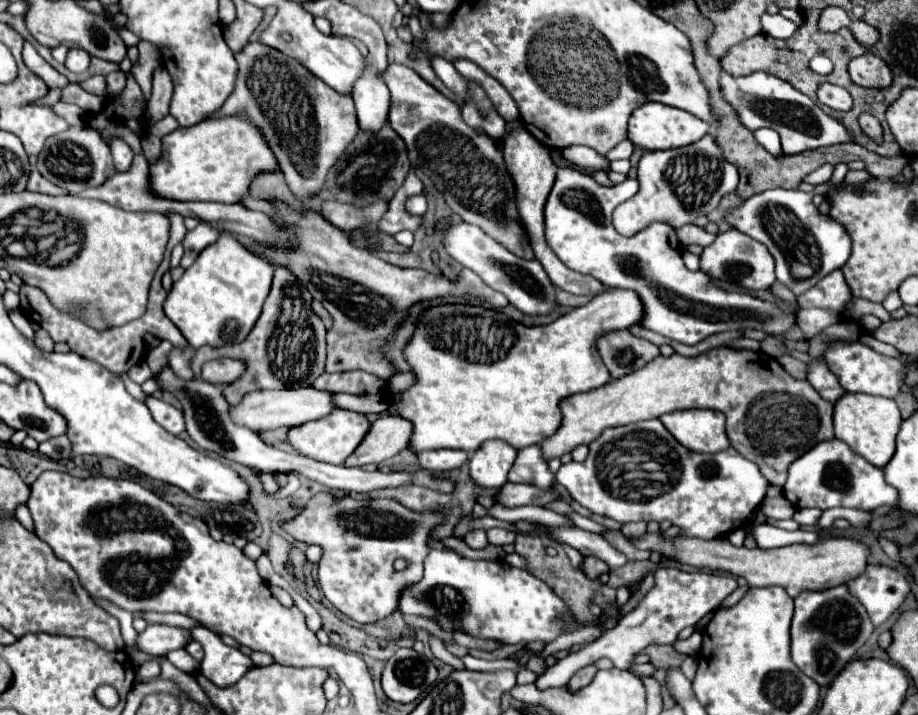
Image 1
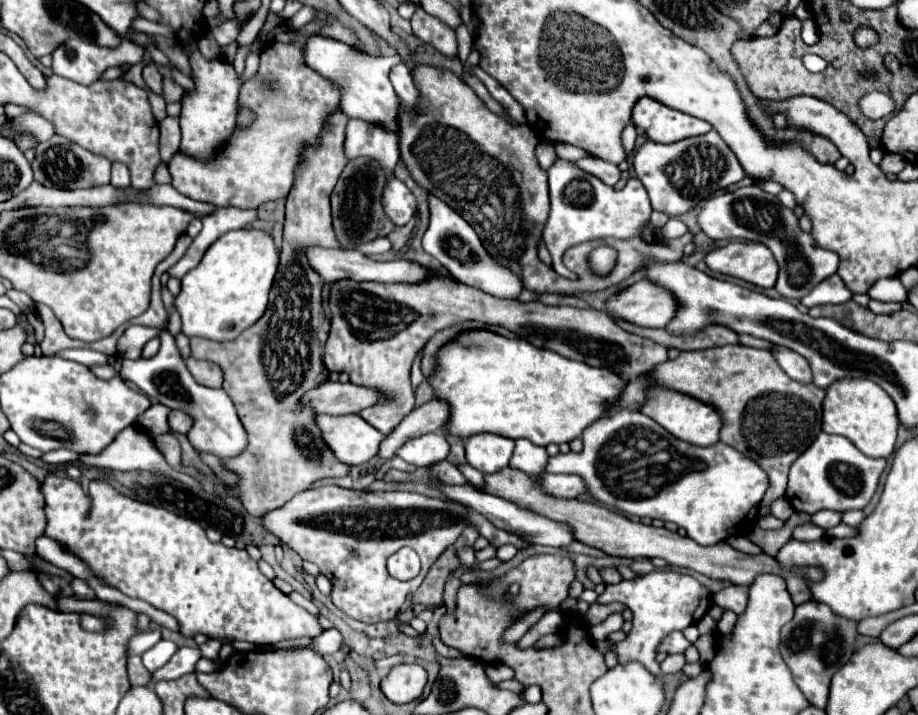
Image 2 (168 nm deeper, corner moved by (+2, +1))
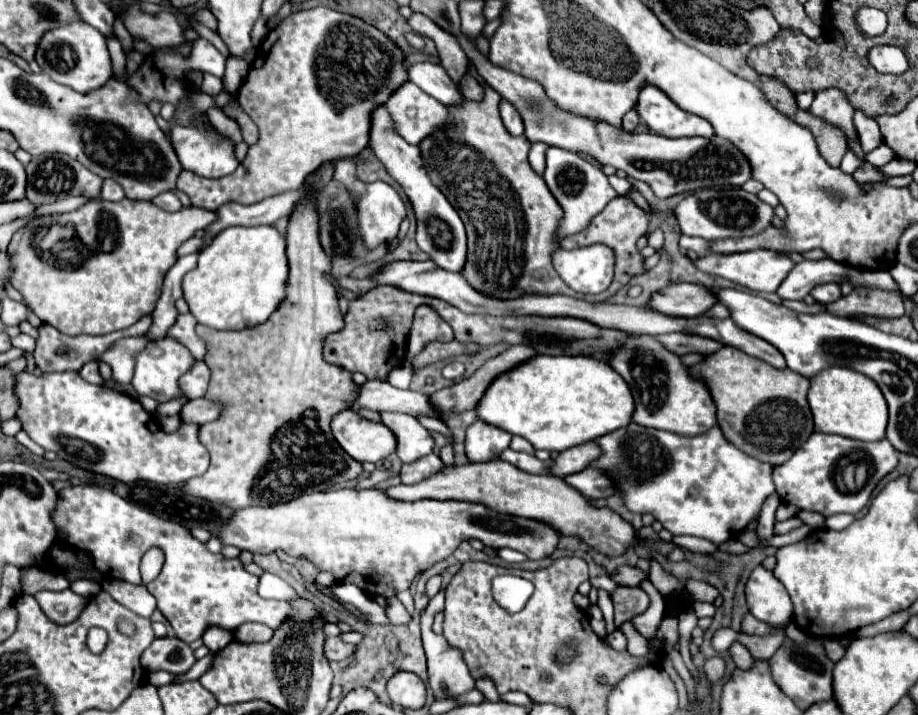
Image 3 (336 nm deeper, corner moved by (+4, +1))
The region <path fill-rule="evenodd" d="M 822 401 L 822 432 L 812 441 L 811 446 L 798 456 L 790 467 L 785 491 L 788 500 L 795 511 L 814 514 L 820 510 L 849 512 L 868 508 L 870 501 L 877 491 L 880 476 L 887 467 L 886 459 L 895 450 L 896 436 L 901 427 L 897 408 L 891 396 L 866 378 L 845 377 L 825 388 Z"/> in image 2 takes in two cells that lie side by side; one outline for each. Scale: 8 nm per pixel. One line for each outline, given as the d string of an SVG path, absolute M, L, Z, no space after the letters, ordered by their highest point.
M845 377L825 388L822 401L822 430L850 440L866 456L889 458L895 450L896 436L901 427L897 408L891 396L866 378Z
M822 431L790 467L785 500L792 504L795 511L809 515L820 510L840 513L862 511L873 501L880 476L887 467L886 461L885 458L866 456L842 436L825 434Z

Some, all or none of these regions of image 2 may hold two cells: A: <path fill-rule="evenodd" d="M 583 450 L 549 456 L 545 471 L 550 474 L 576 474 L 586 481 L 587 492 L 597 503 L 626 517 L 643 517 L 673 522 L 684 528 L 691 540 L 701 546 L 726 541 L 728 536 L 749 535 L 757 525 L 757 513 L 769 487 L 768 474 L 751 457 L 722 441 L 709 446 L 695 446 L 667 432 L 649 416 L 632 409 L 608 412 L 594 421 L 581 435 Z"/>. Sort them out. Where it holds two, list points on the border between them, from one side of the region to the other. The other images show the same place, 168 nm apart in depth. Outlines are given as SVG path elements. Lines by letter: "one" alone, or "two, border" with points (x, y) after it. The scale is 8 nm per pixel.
A: one

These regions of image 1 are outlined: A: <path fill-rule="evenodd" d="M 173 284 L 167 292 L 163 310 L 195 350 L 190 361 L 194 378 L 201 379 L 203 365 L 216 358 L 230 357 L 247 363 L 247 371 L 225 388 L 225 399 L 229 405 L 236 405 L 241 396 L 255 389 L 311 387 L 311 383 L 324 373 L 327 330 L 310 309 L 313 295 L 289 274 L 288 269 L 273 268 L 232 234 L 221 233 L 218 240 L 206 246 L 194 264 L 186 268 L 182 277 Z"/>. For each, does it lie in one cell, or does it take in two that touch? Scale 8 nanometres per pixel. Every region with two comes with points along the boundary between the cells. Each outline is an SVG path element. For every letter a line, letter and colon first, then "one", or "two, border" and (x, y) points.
A: two, border (275, 268), (259, 317), (245, 339), (239, 343), (222, 347), (203, 345), (194, 349)

